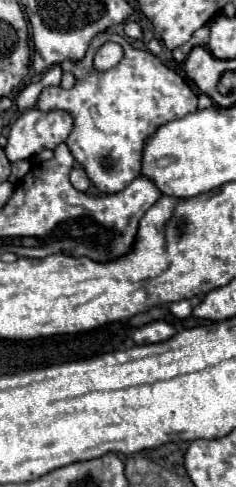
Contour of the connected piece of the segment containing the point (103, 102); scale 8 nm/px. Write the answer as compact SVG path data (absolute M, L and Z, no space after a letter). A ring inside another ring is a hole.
M97 35L87 55L71 65L71 73L75 75L75 85L71 89L45 87L39 95L37 109L65 109L73 115L75 127L67 145L92 184L105 194L122 191L141 175L145 141L155 135L157 127L197 111L197 95L183 77L165 67L153 53L135 49L121 35ZM107 41L115 41L123 47L123 59L107 71L95 71L93 57Z

